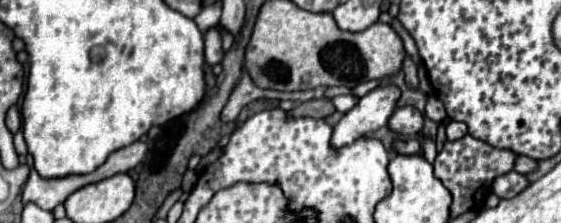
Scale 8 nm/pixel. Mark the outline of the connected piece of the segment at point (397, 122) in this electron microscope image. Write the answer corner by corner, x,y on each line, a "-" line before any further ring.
404,106
396,108
394,116
388,122
390,130
400,136
416,136
422,132
424,126
424,116
414,108
414,106

